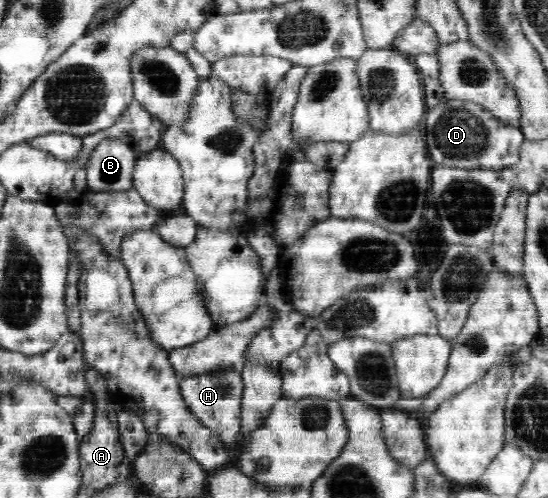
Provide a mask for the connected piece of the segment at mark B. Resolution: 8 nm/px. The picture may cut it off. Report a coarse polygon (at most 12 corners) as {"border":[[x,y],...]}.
{"border":[[104,137],[86,162],[92,193],[133,189],[137,155]]}

